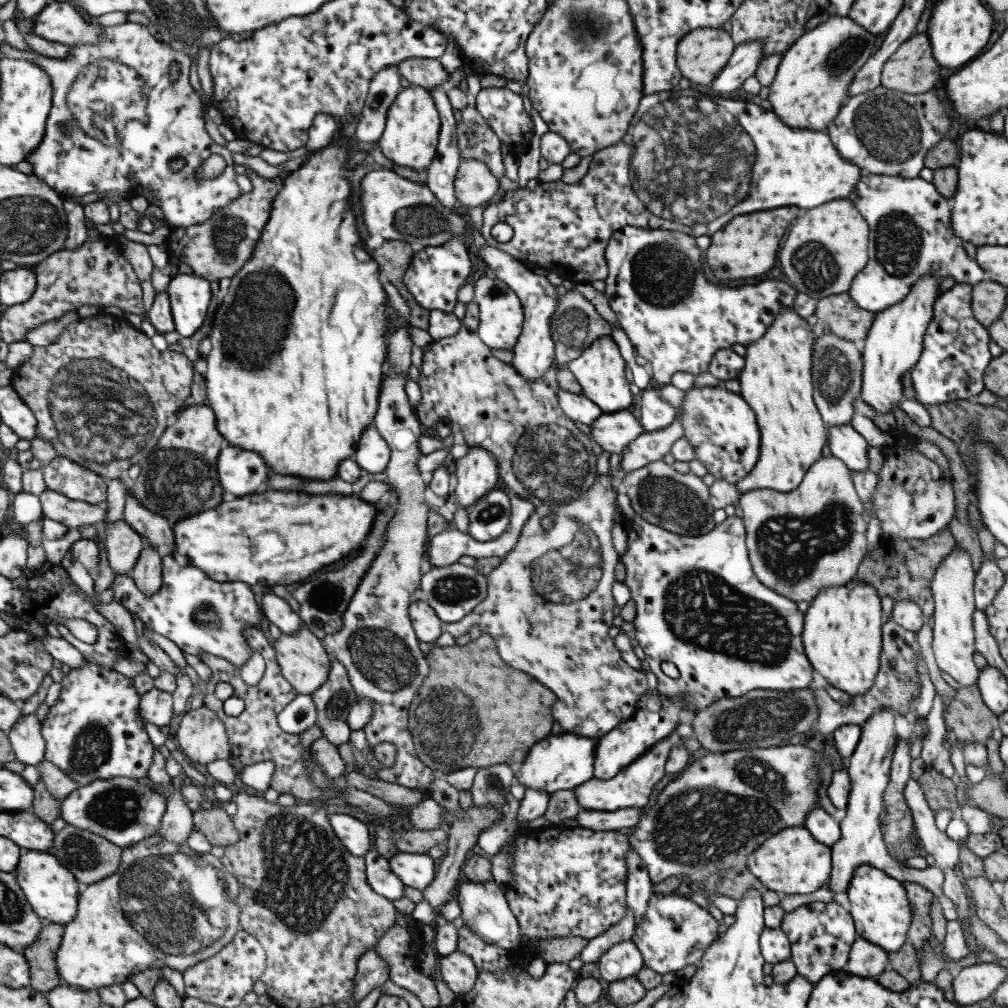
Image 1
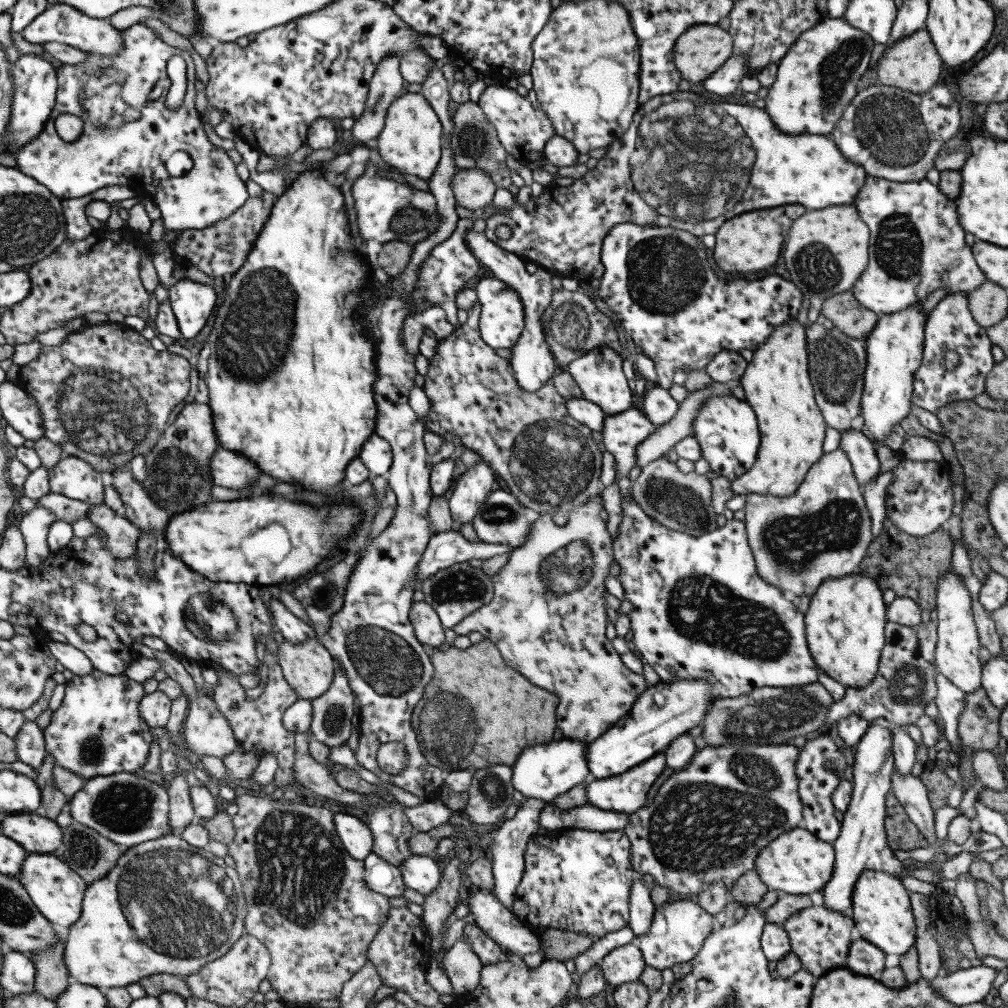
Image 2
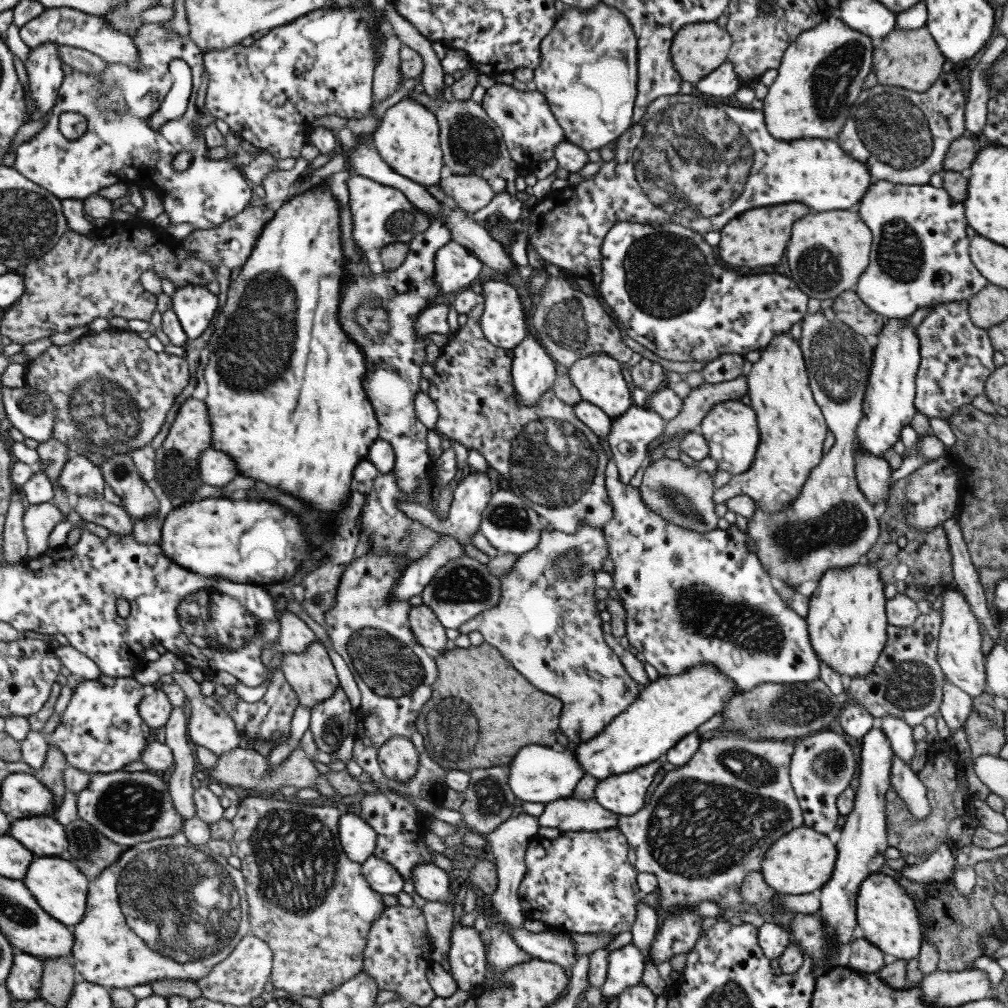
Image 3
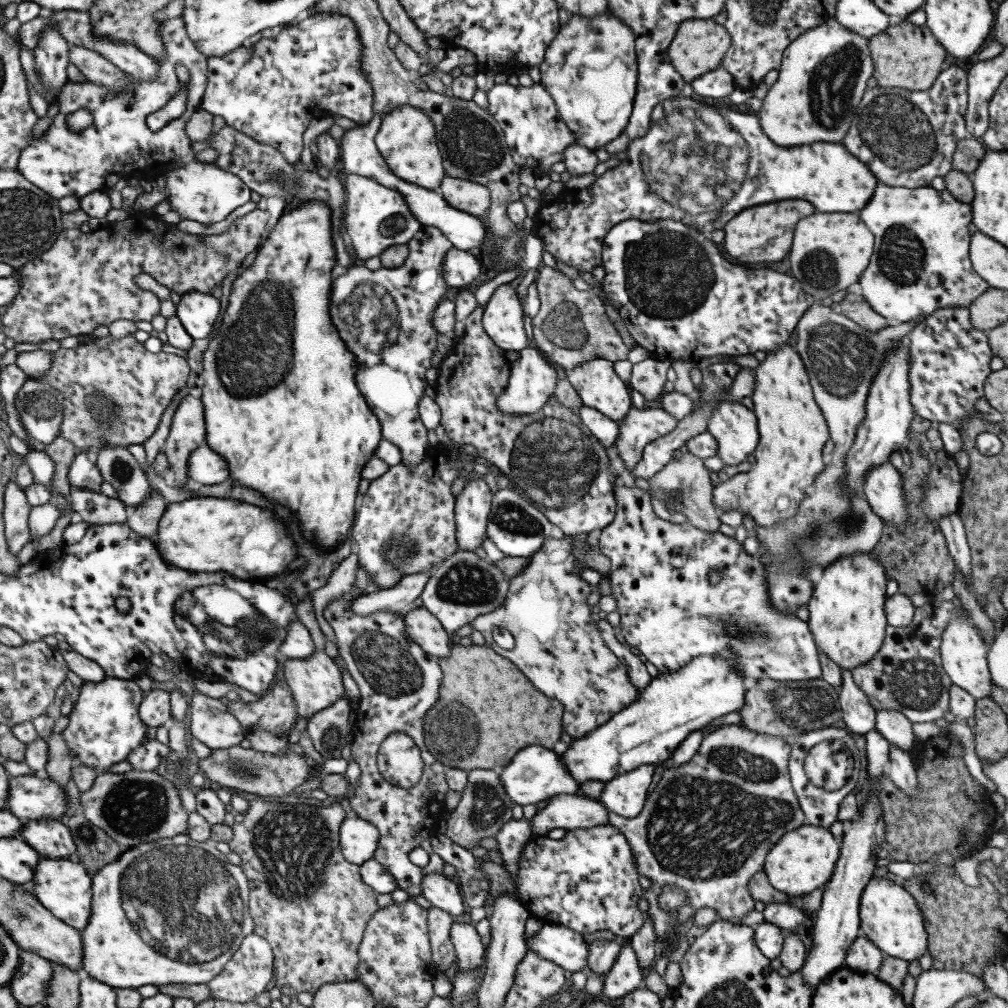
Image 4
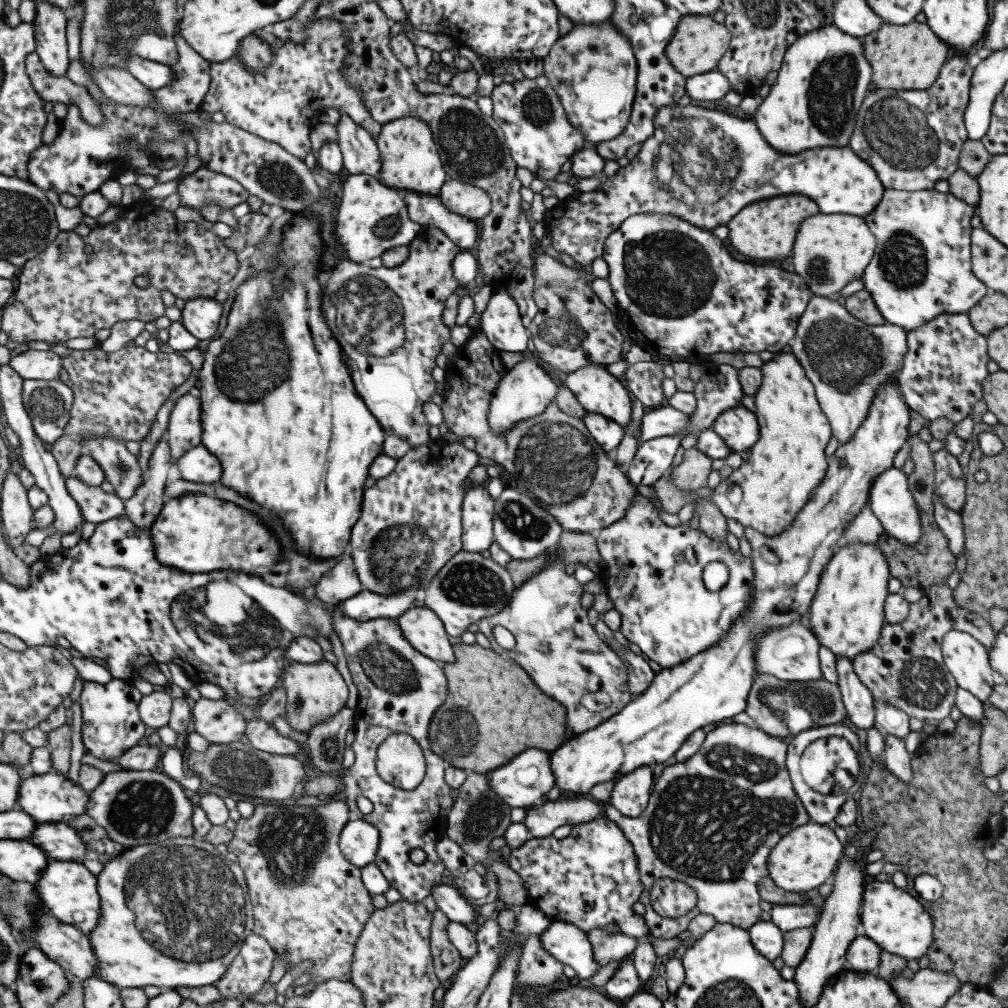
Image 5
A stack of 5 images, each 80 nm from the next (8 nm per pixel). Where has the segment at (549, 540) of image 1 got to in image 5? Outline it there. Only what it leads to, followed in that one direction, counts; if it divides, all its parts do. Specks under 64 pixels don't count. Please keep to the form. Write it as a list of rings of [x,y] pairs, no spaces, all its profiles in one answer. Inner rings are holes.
[[[553,558],[551,562],[547,562],[541,570],[537,571],[532,577],[527,578],[519,586],[516,586],[511,593],[509,602],[497,614],[480,618],[477,622],[477,630],[487,638],[491,650],[497,648],[491,628],[493,626],[503,626],[505,630],[514,636],[515,648],[511,656],[511,660],[515,660],[527,674],[529,678],[535,682],[535,686],[547,694],[549,698],[557,700],[565,707],[565,724],[574,734],[585,732],[594,726],[605,722],[610,716],[617,714],[632,698],[632,694],[628,691],[627,673],[621,659],[603,642],[594,631],[594,626],[589,624],[587,618],[587,609],[581,607],[579,598],[583,594],[581,584],[577,583],[571,576],[565,574],[565,566],[561,562],[561,558]],[[585,693],[594,694],[593,700],[603,701],[609,698],[609,702],[603,702],[601,710],[589,710],[581,704]]]

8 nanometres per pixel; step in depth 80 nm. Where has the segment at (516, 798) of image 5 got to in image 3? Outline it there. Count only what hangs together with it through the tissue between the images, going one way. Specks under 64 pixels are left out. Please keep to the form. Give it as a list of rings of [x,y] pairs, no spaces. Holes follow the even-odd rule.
[[[570,744],[562,750],[553,750],[548,746],[523,746],[506,767],[507,786],[511,794],[522,802],[543,805],[570,797],[577,782],[584,777],[583,770],[574,757],[573,746]]]

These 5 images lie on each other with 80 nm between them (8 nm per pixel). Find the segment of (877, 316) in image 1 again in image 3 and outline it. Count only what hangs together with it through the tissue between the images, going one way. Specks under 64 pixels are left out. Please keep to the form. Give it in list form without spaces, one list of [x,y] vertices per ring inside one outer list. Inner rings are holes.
[[[905,320],[883,321],[883,328],[876,334],[875,350],[873,350],[873,362],[867,375],[867,384],[862,398],[863,417],[859,420],[855,430],[855,447],[861,447],[873,456],[883,456],[885,450],[892,448],[900,439],[899,434],[905,426],[909,426],[916,410],[913,406],[914,376],[919,367],[919,346],[915,329],[911,328]]]

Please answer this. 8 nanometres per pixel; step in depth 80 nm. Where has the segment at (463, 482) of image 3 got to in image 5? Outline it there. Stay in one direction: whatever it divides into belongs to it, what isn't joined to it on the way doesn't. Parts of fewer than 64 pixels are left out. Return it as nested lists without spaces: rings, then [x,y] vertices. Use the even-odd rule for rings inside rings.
[[[473,484],[461,501],[461,551],[480,553],[492,543],[494,500],[484,484]]]

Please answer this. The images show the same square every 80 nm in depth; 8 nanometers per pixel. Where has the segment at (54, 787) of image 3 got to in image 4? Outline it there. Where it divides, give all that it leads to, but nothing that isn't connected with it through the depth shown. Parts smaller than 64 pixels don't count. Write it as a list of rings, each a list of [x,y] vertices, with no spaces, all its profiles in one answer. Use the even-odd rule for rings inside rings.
[[[52,733],[45,741],[48,748],[47,764],[41,776],[63,789],[70,779],[70,767],[73,765],[71,755],[60,733]]]

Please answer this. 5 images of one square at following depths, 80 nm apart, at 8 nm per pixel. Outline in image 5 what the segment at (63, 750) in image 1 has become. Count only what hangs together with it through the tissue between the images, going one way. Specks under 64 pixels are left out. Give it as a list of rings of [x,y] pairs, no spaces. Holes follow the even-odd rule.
[[[111,679],[105,684],[82,681],[78,701],[81,710],[80,737],[84,752],[101,761],[111,761],[129,750],[129,747],[139,744],[147,730],[138,717],[138,702],[141,697],[137,688],[128,680]]]

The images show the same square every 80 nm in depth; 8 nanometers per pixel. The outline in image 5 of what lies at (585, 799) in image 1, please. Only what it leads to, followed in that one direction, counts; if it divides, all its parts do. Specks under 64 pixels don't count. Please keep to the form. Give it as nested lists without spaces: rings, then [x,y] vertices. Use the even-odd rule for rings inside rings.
[[[645,765],[637,767],[633,772],[618,777],[611,790],[606,804],[619,812],[625,819],[635,820],[648,804],[649,788],[653,782],[653,774]]]

